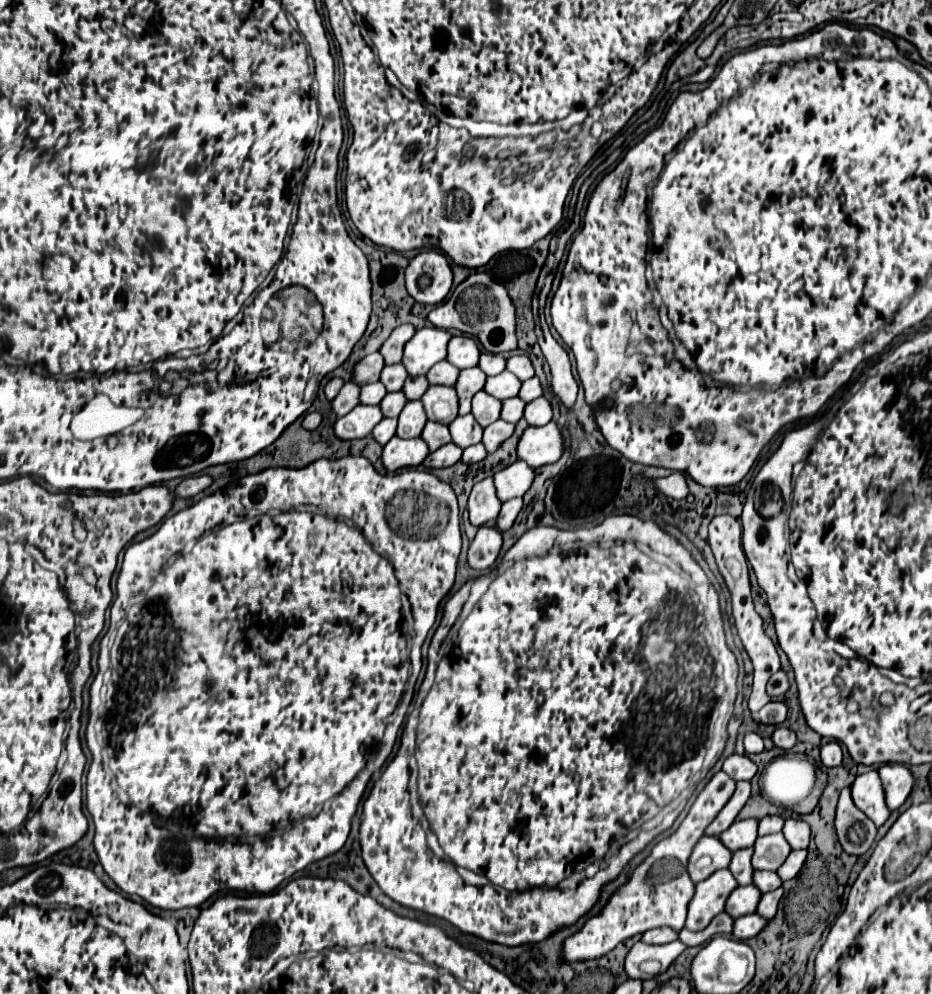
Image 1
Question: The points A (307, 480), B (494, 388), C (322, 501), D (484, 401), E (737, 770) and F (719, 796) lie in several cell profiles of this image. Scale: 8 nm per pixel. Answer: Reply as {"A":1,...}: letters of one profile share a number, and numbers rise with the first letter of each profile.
{"A":1,"B":2,"C":1,"D":3,"E":4,"F":5}

